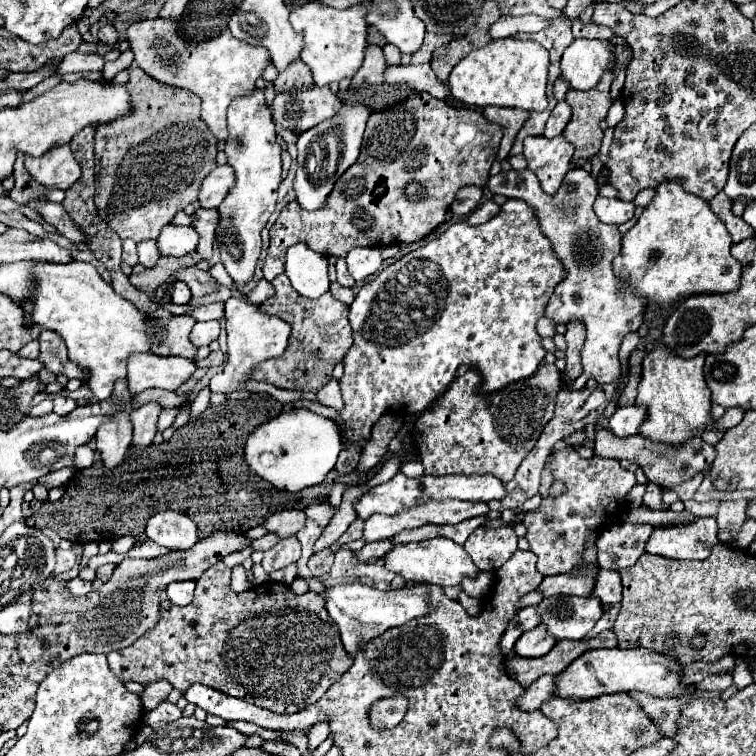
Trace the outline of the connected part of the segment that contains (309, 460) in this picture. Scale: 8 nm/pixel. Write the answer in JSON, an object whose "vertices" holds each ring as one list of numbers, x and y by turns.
{"vertices":[[295,408,259,424,255,432,249,434,245,444,245,462,251,472,271,482,277,490,301,492,303,488,325,480,325,476,335,468,341,450,341,432,331,418,319,416,307,408]]}

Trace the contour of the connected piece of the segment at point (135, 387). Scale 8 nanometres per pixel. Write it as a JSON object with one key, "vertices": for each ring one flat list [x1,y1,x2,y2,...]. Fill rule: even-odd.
{"vertices":[[131,354,127,358,127,388,129,394,135,396,147,388,163,388,163,390,177,390,183,382,189,380,189,376,195,372,195,362,187,358,175,358,175,356,155,356,155,354]]}

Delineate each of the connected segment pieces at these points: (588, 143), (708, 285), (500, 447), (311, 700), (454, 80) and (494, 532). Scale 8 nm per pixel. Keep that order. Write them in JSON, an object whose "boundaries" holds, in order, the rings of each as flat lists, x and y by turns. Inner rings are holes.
{"boundaries":[[[607,70,603,72,599,84,591,90,569,90,565,102,571,106,573,114,569,124,563,130,567,142,575,146,575,158,591,158,601,148,603,130,599,122,607,116,611,106,609,86,613,82,613,74]],[[663,182,657,188,655,198,639,216,637,224,623,234,621,254,613,260,613,272,619,280,619,288,629,288,635,296,645,298,643,318,647,320,649,332,655,332,667,316,671,304,681,302,695,294,729,294,741,284,741,264,729,254,731,236,717,214,711,212,703,198,683,192,679,182]],[[541,364,527,380,509,384,495,394,483,394,479,384,481,376,475,370,457,376,447,392,417,418,413,444,419,450,425,474,491,474,507,484,553,416,561,372,555,364]],[[217,562,215,566,207,568,197,580,195,598,191,604,181,608,171,604,169,600,161,602,159,622,155,624,155,628,147,630,131,646,107,654,109,666,115,676,123,682,131,680,143,686,167,680,181,692,199,682,227,696,243,698,255,706,267,708,275,714,295,714,309,704,315,704,323,696,323,692,327,692,327,688,335,680,339,680,339,676,353,664,353,656,347,654,341,644,337,624,323,608,323,598,319,598,319,594,315,592,295,596,289,586,271,580,263,582,261,586,253,586,247,592,235,594,229,588,229,580,231,570]],[[503,38,491,40,487,46,469,52,449,74,451,96,469,106,501,106,521,108,527,112,543,112,547,108,547,68,549,52,535,40]],[[499,526,499,528,489,528,489,530,483,530,483,528,477,528,465,542,465,550,467,554,471,556,473,564,479,568,479,570,489,570,489,572,495,572,501,564,505,564,513,552,517,550,517,534,513,532,511,526]]]}

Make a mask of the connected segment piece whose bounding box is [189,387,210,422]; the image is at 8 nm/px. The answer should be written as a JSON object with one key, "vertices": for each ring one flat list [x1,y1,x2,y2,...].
{"vertices":[[208,387,202,389,195,399,191,402,191,414,189,422,195,422,210,403,210,389]]}

